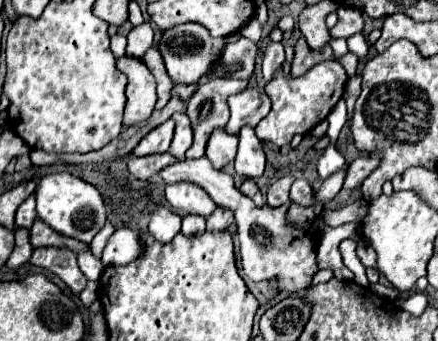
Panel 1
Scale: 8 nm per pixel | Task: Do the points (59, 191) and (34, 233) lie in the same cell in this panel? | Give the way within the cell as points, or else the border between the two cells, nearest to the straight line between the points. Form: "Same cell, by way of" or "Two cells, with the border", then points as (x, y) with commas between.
Two cells, with the border (38, 217), (44, 220), (53, 230), (77, 239), (82, 242), (82, 245), (89, 247)

